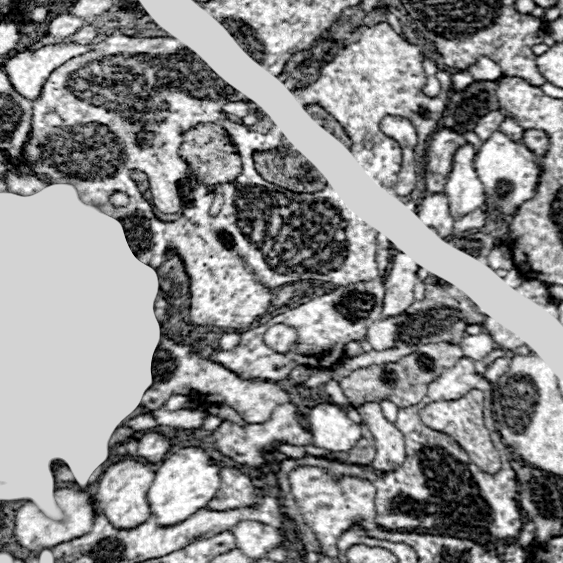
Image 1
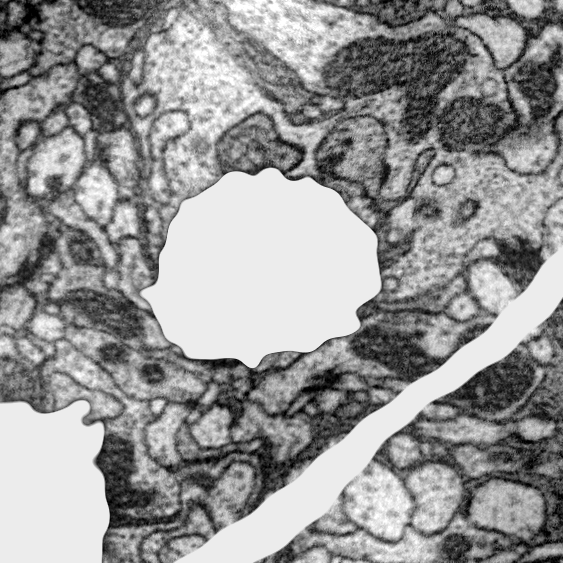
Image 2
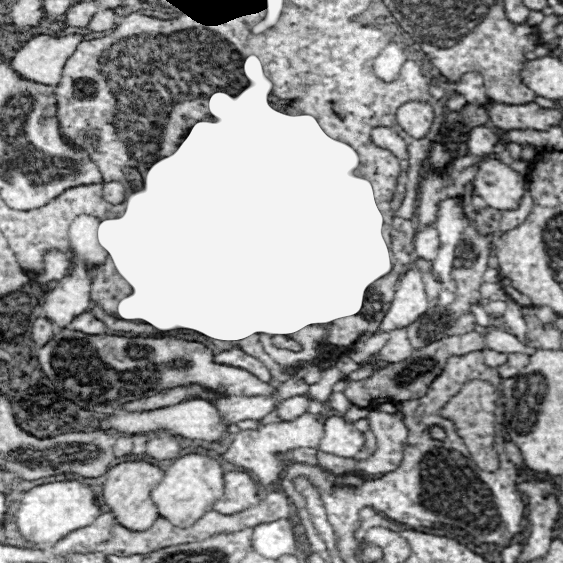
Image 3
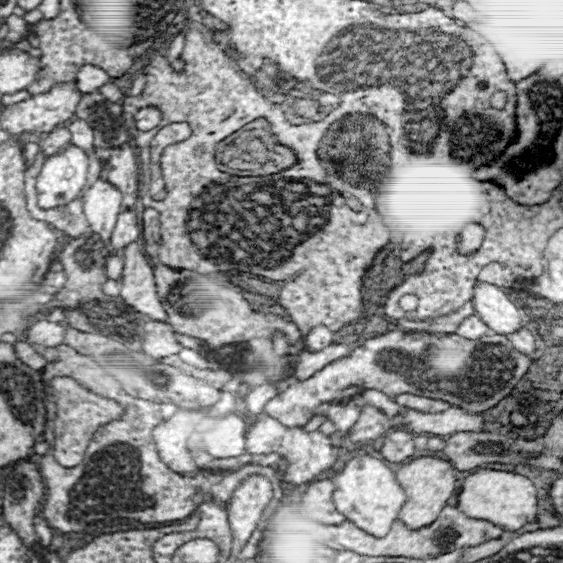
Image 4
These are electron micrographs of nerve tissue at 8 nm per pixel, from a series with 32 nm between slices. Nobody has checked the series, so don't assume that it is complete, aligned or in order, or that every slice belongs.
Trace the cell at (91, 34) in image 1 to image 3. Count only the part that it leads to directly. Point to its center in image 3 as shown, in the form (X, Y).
(102, 22)

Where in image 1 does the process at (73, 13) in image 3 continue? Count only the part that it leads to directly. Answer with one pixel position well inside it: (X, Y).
(62, 28)

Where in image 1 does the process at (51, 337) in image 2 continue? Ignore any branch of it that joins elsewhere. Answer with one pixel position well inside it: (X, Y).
(473, 346)

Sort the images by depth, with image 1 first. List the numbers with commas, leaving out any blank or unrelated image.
1, 2, 4, 3

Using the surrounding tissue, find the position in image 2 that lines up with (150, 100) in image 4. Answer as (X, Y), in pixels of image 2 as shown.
(146, 82)

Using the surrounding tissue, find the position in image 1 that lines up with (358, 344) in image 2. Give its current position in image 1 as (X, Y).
(170, 367)

